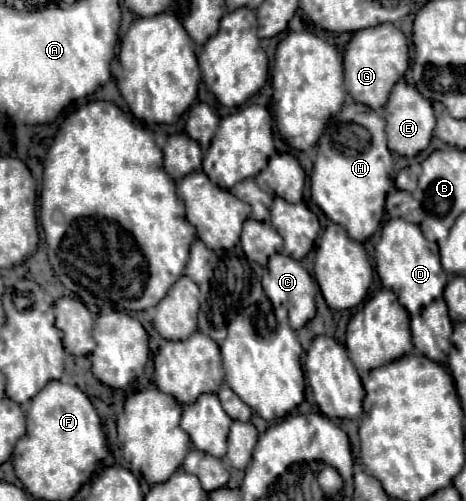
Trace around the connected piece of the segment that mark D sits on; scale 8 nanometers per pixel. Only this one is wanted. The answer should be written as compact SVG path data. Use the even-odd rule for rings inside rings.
M393 218L383 226L381 240L375 246L375 268L383 286L397 292L399 302L409 310L411 316L431 304L431 300L441 297L443 286L449 280L439 262L439 252L431 248L417 224L411 224L403 218Z

